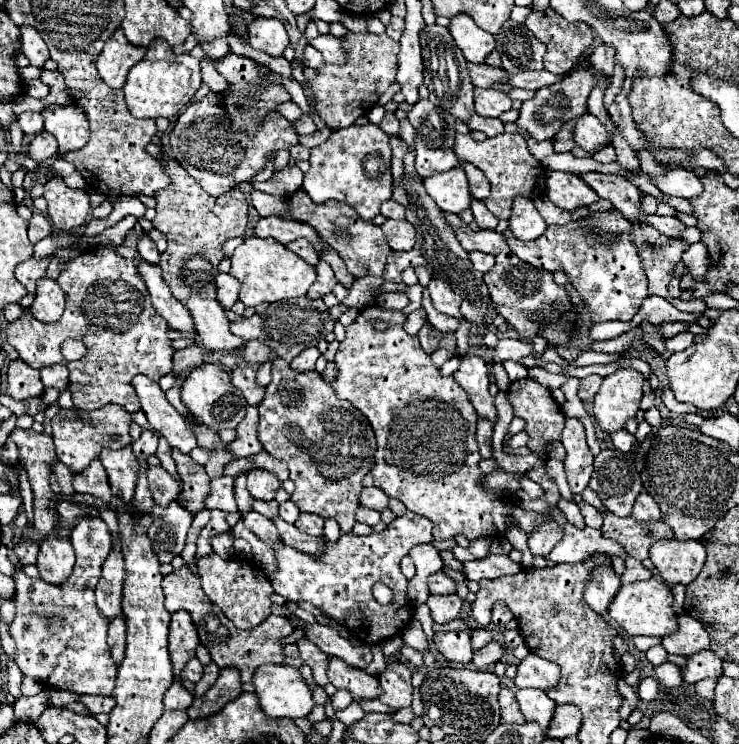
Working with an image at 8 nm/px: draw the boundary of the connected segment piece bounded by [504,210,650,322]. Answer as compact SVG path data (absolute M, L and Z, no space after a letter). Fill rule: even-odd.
M604 210L572 220L564 226L552 224L532 242L518 240L510 230L506 230L504 236L510 250L520 260L548 272L566 272L570 284L588 308L592 322L630 322L642 300L650 296L642 258L638 256L636 244L630 240L630 228L630 220L626 220L618 210Z

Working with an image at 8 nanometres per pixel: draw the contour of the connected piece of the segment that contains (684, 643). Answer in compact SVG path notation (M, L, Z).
M680 614L678 624L680 624L678 632L662 638L662 646L670 654L692 656L710 646L710 640L708 640L710 636L704 632L704 626L696 618L692 618L690 614Z

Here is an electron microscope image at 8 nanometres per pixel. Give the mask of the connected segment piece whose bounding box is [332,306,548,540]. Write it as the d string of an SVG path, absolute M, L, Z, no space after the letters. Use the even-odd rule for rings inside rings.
M370 306L366 310L360 312L358 320L354 320L354 324L350 324L346 328L346 338L340 342L340 348L338 348L338 354L334 358L336 366L338 366L338 376L336 376L336 382L334 382L334 390L338 394L338 398L342 400L348 400L352 402L372 424L374 432L376 432L376 440L378 440L378 452L376 452L376 466L370 470L370 474L374 476L374 486L382 488L390 498L398 498L400 502L406 504L406 508L410 512L416 512L420 516L426 516L432 524L434 524L434 540L446 540L446 538L454 538L458 534L464 534L468 540L476 540L476 538L494 538L494 532L498 532L500 536L506 536L506 532L510 530L512 524L520 526L520 530L524 530L528 536L530 532L534 532L536 524L544 524L548 518L542 516L540 512L526 512L524 508L520 508L518 504L506 500L504 496L500 496L498 492L490 492L484 488L482 480L484 480L484 474L480 472L480 452L478 452L478 442L476 442L476 412L474 412L474 406L470 404L466 392L456 384L454 378L442 378L438 368L432 364L430 356L422 350L420 342L416 336L410 336L406 330L404 330L404 320L406 320L406 314L404 312L396 312L396 310L386 310L386 308L380 308L380 306ZM374 322L386 322L388 328L378 332L374 328Z

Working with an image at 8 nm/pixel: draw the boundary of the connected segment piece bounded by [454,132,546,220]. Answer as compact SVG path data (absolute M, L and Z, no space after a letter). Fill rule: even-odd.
M456 134L456 144L454 144L454 152L460 160L470 162L474 166L478 166L486 178L492 184L492 194L486 198L486 206L488 210L500 218L500 220L508 220L510 218L510 210L512 210L512 198L514 196L526 196L526 198L534 198L538 192L540 196L544 196L544 172L546 168L530 154L524 136L520 134L498 134L494 138L486 138L482 142L472 140L470 134Z

